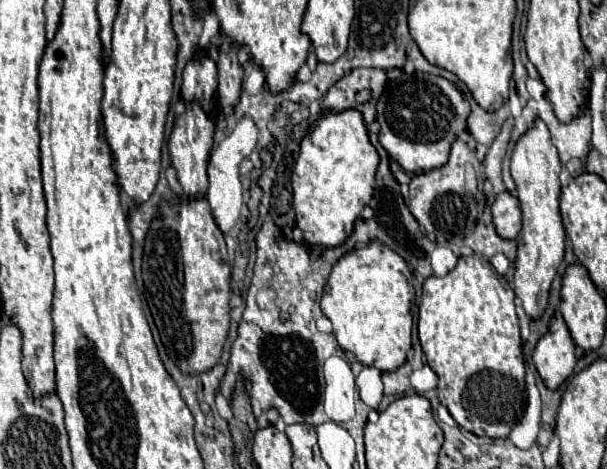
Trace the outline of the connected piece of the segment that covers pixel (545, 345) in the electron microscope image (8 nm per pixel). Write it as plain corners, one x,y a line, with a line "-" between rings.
553,318
549,332
539,340
533,352
533,362
539,376
543,378
543,384
549,390
557,390
573,374
577,352
571,334
561,318

